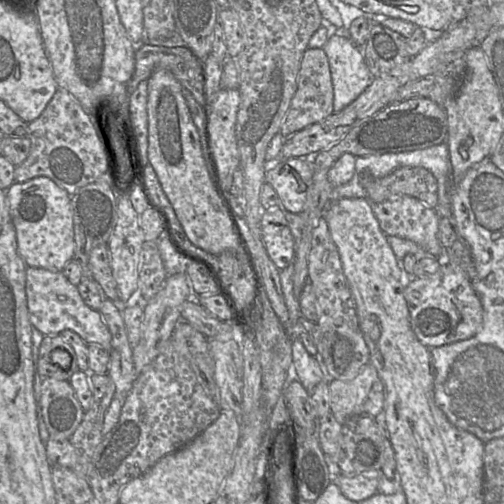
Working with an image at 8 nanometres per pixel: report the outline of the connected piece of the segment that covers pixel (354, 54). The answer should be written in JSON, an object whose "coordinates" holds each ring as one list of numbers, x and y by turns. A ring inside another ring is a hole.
{"coordinates":[[333,35,323,46,333,84,333,110,339,112,352,103,375,78,361,49,349,38]]}

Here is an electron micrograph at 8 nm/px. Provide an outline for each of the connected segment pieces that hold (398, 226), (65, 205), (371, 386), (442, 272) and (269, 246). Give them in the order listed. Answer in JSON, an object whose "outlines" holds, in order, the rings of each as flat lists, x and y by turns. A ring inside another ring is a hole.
{"outlines":[[[396,196,371,205,380,228,387,236,411,240,434,256,444,258,434,208,410,196]],[[38,176,26,182,14,182,6,190,6,198,16,233,18,253,27,267,62,272,66,263,74,258,75,252,73,210,70,195,50,178]],[[372,364,351,379,329,381,329,390,330,413,340,423,360,415,375,417,383,409,383,384]],[[444,263,434,274,414,276,404,290,412,330,419,341,435,348,473,337,483,321,482,304,467,274,457,266]],[[281,207,265,209,261,219,266,251,279,270,293,263,296,247,283,210]]]}

